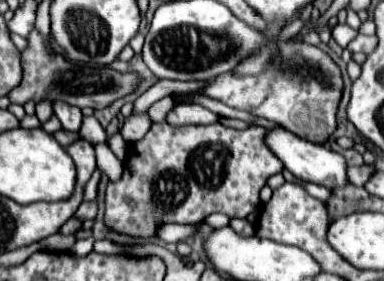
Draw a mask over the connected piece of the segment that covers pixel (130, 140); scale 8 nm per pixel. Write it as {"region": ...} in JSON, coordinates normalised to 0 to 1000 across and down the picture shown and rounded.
{"region":[[[383,402],[372,409],[336,409],[315,452],[315,488],[326,495],[331,516],[346,516],[357,495],[372,495],[378,473],[388,466],[393,431],[383,416]]]}

